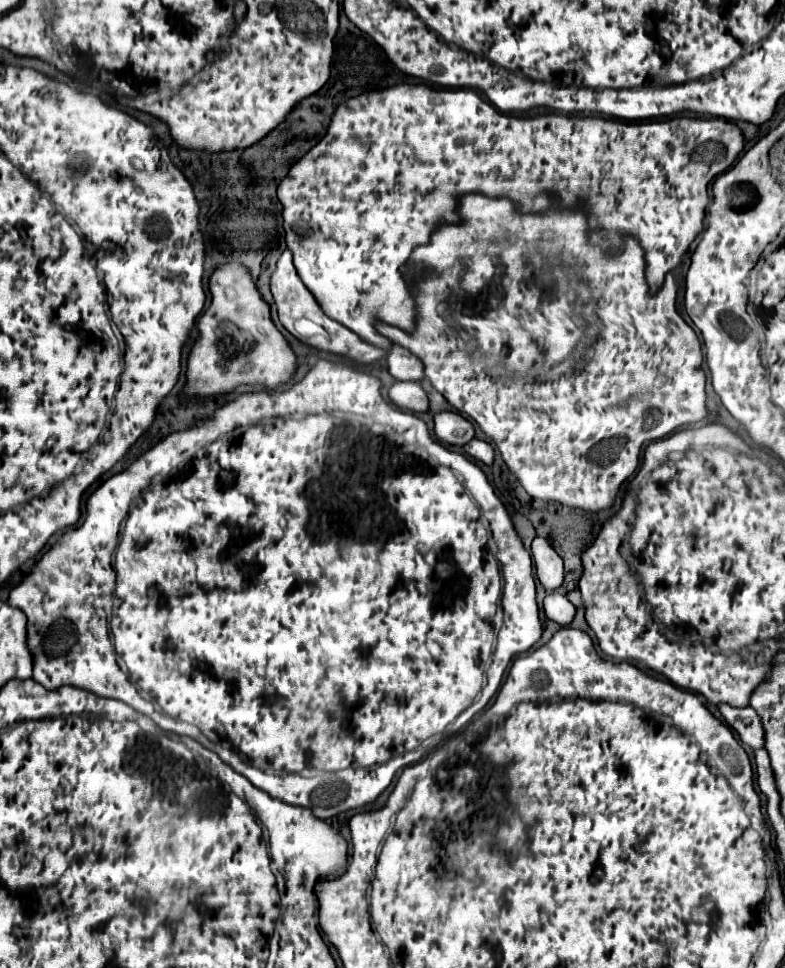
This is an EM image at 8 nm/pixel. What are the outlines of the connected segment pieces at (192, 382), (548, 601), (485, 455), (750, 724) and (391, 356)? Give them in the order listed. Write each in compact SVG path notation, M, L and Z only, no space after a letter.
M234 262L218 266L210 278L210 292L212 304L198 320L200 340L194 344L188 358L186 394L214 396L240 384L276 388L290 380L296 368L296 356L270 320L270 306L256 290L248 268Z
M550 592L544 598L544 612L552 622L558 622L560 626L568 626L574 618L576 608L572 606L572 602L560 594L560 592Z
M472 438L472 440L464 446L464 452L470 454L472 458L484 462L484 464L492 464L492 458L494 458L492 446L486 444L484 440L478 440L478 438Z
M718 704L718 710L744 744L750 748L764 746L764 730L758 714L752 708L732 708L728 704Z
M392 344L386 350L386 364L388 364L388 372L396 378L396 380L422 380L424 378L424 370L420 360L416 360L406 348Z

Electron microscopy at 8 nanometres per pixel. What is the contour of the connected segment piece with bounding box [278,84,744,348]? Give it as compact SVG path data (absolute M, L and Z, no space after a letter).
M398 84L380 92L366 92L364 96L356 96L344 104L338 106L338 110L332 116L330 128L326 136L304 156L300 158L288 172L288 176L280 182L278 186L278 200L284 206L282 218L284 218L284 232L286 232L286 244L294 254L294 266L302 278L302 282L308 286L308 290L314 294L322 310L334 318L336 322L344 324L352 332L356 332L362 340L376 344L380 348L388 348L388 342L382 334L376 332L374 324L378 320L388 322L392 326L398 326L402 330L412 330L414 328L414 298L400 274L400 268L408 260L412 248L416 244L428 242L428 236L432 234L432 228L442 222L458 222L456 214L456 198L468 192L482 192L488 196L508 196L514 198L514 202L520 204L524 212L536 212L548 204L548 192L556 192L562 196L562 204L570 206L578 196L588 202L588 212L590 212L590 224L600 226L602 232L594 234L592 240L596 244L602 244L604 248L608 244L620 244L618 234L622 230L628 230L632 224L626 222L622 226L622 204L632 202L628 216L638 216L648 210L652 210L652 290L656 290L662 282L664 276L674 270L682 258L682 254L688 250L692 240L698 236L704 224L704 208L708 206L708 182L712 182L718 174L728 170L738 154L744 148L744 136L740 128L724 118L694 118L694 116L678 116L678 118L668 118L668 120L650 120L650 122L620 122L620 120L604 120L604 118L568 118L568 116L536 116L536 118L518 118L498 112L492 108L486 100L480 98L478 92L470 88L434 88L426 84Z

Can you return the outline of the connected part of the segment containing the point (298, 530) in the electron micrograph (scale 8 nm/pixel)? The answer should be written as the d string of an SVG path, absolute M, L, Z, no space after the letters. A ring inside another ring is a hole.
M319 357L316 360L316 364L308 370L308 374L300 380L284 390L258 390L252 392L242 392L238 394L234 400L228 400L224 402L220 408L214 410L214 414L206 416L206 418L200 418L194 422L194 426L190 430L182 430L182 432L174 432L170 434L168 438L162 438L154 448L150 448L144 456L140 456L130 468L126 468L124 472L120 474L114 474L112 478L108 478L86 502L86 520L80 528L76 530L68 530L56 544L50 552L44 554L44 558L38 562L38 570L34 570L32 574L28 574L16 588L12 588L10 592L10 598L8 602L14 606L14 608L20 608L26 618L28 618L28 650L32 654L32 660L34 660L34 672L32 672L32 680L36 680L38 684L42 684L46 690L58 690L62 686L76 686L76 688L82 688L82 690L88 690L96 696L104 696L104 698L114 698L114 700L122 700L124 704L132 706L136 712L148 716L150 720L154 720L162 730L166 732L174 732L178 736L190 736L194 740L198 740L202 746L206 746L208 750L216 752L228 766L232 766L236 772L240 772L242 776L246 776L256 788L264 790L268 796L272 798L278 798L286 804L294 804L294 806L304 806L304 808L310 808L312 814L320 820L326 820L326 818L332 818L340 812L346 812L346 810L354 810L354 808L362 808L366 804L372 804L376 802L376 798L392 784L392 778L394 774L400 770L400 768L406 768L410 764L416 764L420 758L426 756L426 754L435 749L436 746L446 738L446 736L452 736L454 732L466 727L473 717L481 712L488 704L488 700L496 694L500 682L502 682L502 676L504 676L504 670L508 668L508 664L512 662L514 656L530 650L542 636L542 624L540 624L539 608L536 602L536 584L533 574L533 561L528 554L528 550L524 548L522 540L518 538L514 526L512 526L512 520L504 508L504 504L500 502L500 498L494 494L492 486L488 484L486 480L486 474L472 462L468 460L466 456L458 454L458 452L450 452L446 450L444 446L440 446L428 432L427 425L417 415L412 412L402 411L398 406L394 406L392 402L386 402L380 394L380 380L376 376L360 369L354 364L346 362L338 362L330 360L329 358ZM260 414L262 422L256 424L256 416ZM188 448L196 448L196 452L192 452L192 460L188 460ZM182 462L188 462L184 464L184 468L176 468L176 472L168 472L164 474L162 478L154 478L154 484L148 484L148 480L152 480L154 474L160 474L160 472L166 472L168 468L172 470L174 464L182 464ZM132 496L142 496L144 498L144 512L142 512L142 534L136 534L136 538L122 538L120 542L120 548L118 552L114 554L114 560L112 560L112 552L116 548L116 540L118 540L118 532L120 532L120 522L124 518L124 512L128 512L128 504L132 500ZM116 660L124 660L124 670L128 670L128 676L124 676L124 672L120 672L120 666L116 664ZM304 770L320 770L320 772L332 772L332 774L320 774L320 772L314 772L316 776L308 778L308 776L302 776Z

